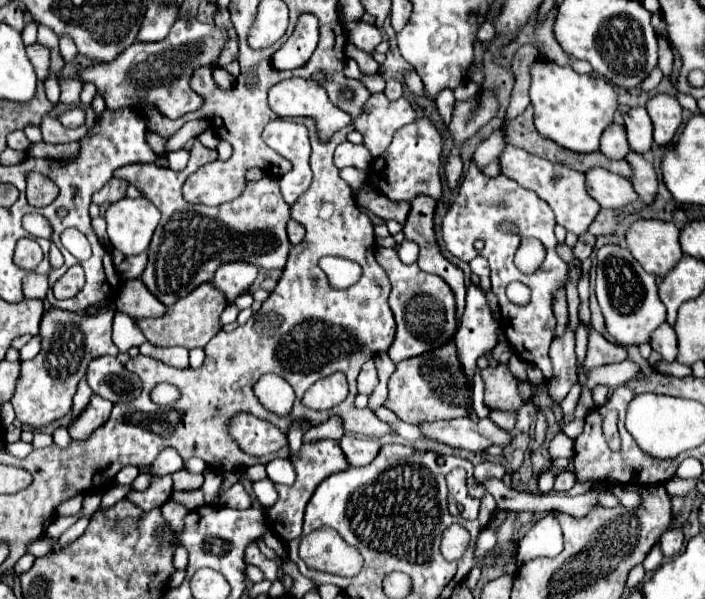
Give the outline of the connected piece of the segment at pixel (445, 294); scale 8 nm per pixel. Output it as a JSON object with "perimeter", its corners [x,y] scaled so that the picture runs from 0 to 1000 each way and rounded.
{"perimeter":[[[535,414],[535,437],[549,454],[557,477],[552,494],[552,511],[563,538],[563,558],[549,584],[552,598],[563,608],[569,601],[589,598],[631,578],[648,551],[648,531],[645,531],[648,511],[640,477],[628,464],[620,464],[617,457],[600,454],[591,441],[583,444],[572,441],[563,421],[555,414]]]}

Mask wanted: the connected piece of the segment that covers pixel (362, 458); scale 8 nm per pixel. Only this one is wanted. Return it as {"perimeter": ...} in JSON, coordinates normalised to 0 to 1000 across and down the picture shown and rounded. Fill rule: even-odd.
{"perimeter":[[[487,728],[481,735],[481,745],[495,771],[495,778],[518,778],[523,775],[532,761],[540,741],[535,735],[521,735],[521,731],[504,731],[504,728]]]}

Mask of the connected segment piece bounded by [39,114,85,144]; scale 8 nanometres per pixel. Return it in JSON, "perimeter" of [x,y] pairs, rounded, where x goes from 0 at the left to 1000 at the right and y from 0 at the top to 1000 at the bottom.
{"perimeter":[[[72,190],[61,194],[58,200],[58,220],[61,220],[61,234],[72,237],[72,240],[87,240],[87,237],[104,237],[112,234],[121,224],[121,210],[112,210],[106,217],[95,217],[89,214]]]}

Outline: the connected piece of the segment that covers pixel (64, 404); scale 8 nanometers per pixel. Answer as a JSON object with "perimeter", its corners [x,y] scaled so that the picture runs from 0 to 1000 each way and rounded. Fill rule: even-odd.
{"perimeter":[[[70,511],[61,521],[52,558],[58,564],[58,584],[47,601],[30,608],[24,654],[16,664],[24,701],[41,708],[44,715],[58,715],[101,684],[104,658],[112,634],[121,628],[123,608],[138,594],[169,591],[169,581],[157,571],[157,534],[160,518],[123,528],[121,521],[98,521]]]}

